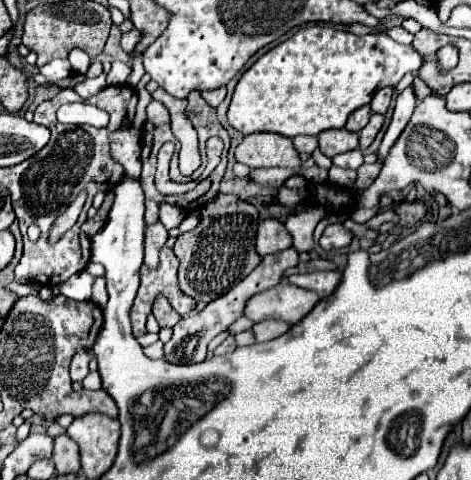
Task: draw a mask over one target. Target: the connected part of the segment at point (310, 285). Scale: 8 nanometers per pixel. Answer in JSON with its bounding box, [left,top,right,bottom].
[288,271,342,297]

